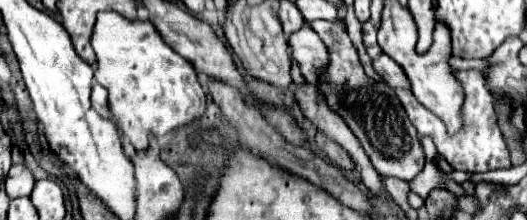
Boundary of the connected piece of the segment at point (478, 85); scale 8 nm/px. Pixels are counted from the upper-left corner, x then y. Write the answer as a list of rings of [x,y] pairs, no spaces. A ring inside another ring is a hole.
[[[474,70],[458,72],[458,80],[462,82],[464,94],[466,94],[466,104],[462,108],[464,128],[458,134],[448,136],[444,122],[440,118],[436,118],[430,110],[426,110],[418,100],[400,100],[402,106],[406,108],[406,114],[408,114],[410,122],[416,126],[418,134],[432,136],[438,152],[446,158],[446,162],[454,170],[488,172],[488,170],[496,170],[496,168],[510,168],[510,152],[508,152],[504,136],[502,136],[502,132],[496,124],[496,112],[494,112],[488,82],[482,72],[474,72]]]

